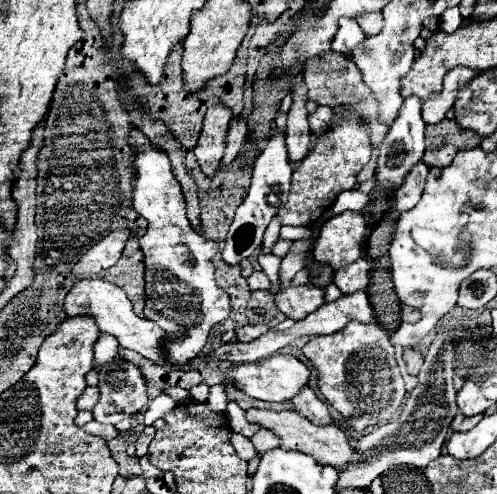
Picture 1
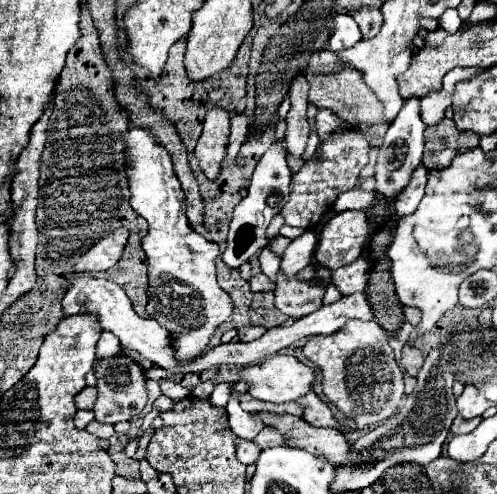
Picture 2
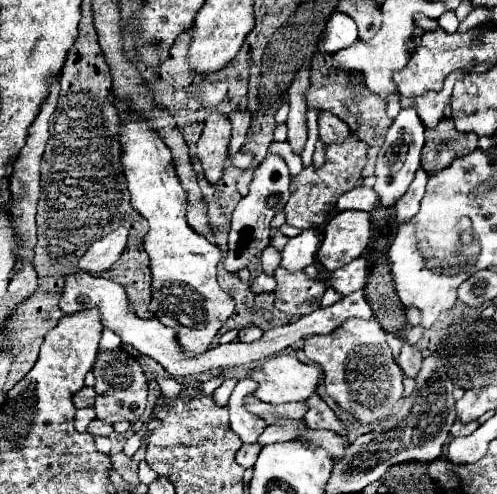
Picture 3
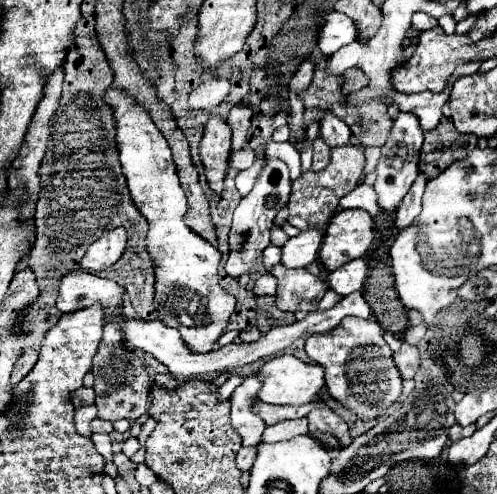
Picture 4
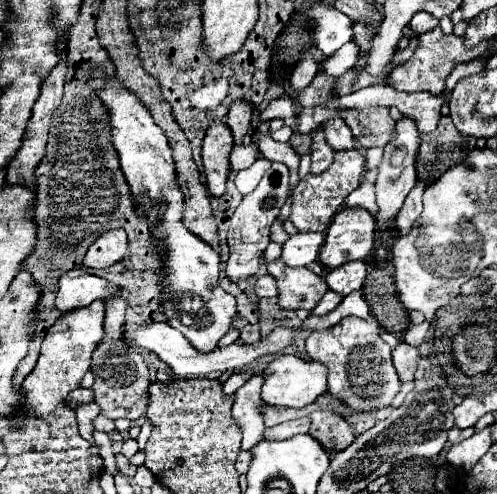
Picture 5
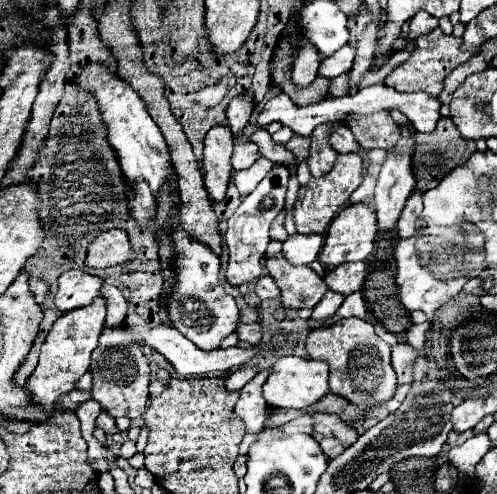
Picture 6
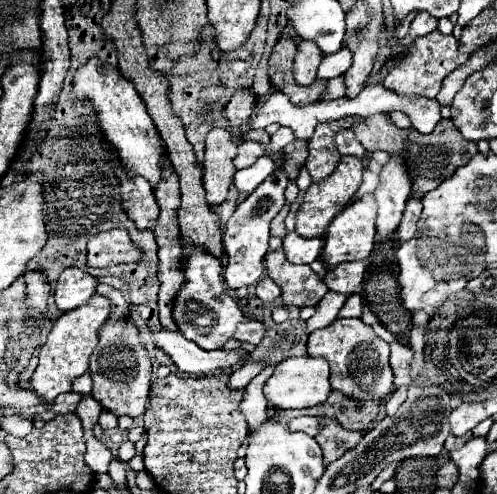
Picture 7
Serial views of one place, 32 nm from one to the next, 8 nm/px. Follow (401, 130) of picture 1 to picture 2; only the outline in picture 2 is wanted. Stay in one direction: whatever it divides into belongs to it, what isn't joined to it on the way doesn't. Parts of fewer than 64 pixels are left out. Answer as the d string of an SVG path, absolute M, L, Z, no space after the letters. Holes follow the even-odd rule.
M410 98L402 110L398 112L396 120L390 124L386 136L384 136L384 144L380 146L378 152L378 162L376 162L376 186L374 190L378 194L384 196L386 202L394 202L396 196L408 186L412 172L420 166L422 160L422 150L424 150L424 122L420 120L420 112L418 112L418 100Z

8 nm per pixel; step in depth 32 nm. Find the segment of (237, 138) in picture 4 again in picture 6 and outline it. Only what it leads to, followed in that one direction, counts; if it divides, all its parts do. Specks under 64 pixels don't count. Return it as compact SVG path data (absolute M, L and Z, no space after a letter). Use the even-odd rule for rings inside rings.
M242 94L242 98L236 98L236 104L230 104L226 110L228 124L234 134L240 134L242 128L249 123L255 103L248 94Z

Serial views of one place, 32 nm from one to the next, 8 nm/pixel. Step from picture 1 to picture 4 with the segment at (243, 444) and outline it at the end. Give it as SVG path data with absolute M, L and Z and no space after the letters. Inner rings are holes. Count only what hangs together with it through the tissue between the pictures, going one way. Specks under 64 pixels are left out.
M250 446L250 448L240 448L238 456L236 456L236 468L240 472L246 472L250 466L252 466L252 460L256 458L256 448Z

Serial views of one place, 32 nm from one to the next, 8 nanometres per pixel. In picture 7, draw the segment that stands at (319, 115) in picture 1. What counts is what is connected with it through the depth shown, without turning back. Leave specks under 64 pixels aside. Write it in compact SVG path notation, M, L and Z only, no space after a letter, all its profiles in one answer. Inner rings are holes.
M340 130L336 134L336 148L342 156L358 156L360 160L366 162L366 150L362 148L352 130Z

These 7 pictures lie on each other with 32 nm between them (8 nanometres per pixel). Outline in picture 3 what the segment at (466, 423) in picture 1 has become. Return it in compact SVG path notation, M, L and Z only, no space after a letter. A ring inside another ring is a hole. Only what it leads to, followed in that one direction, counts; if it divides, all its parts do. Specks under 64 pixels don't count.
M456 420L454 426L452 426L452 430L450 430L450 434L452 434L454 438L458 438L458 436L468 436L468 434L472 434L476 428L478 428L478 422L476 422L476 420L470 422L470 424L466 424L466 426L462 426L460 420Z

